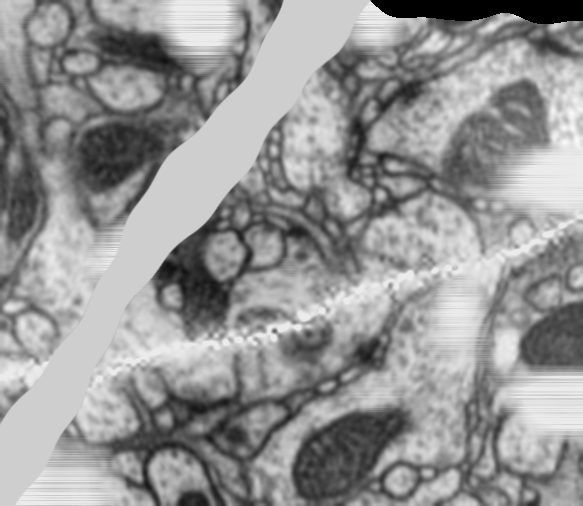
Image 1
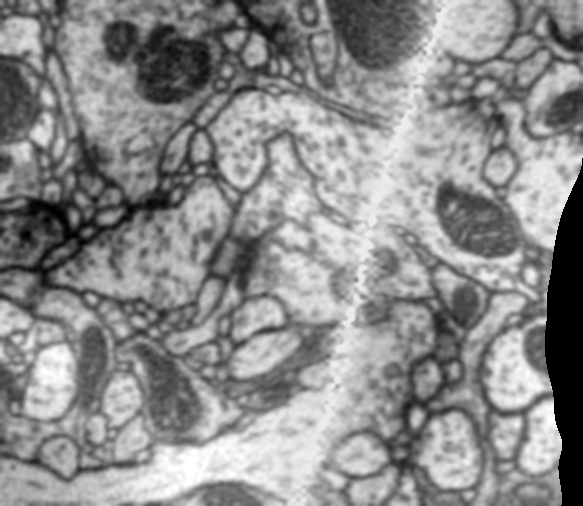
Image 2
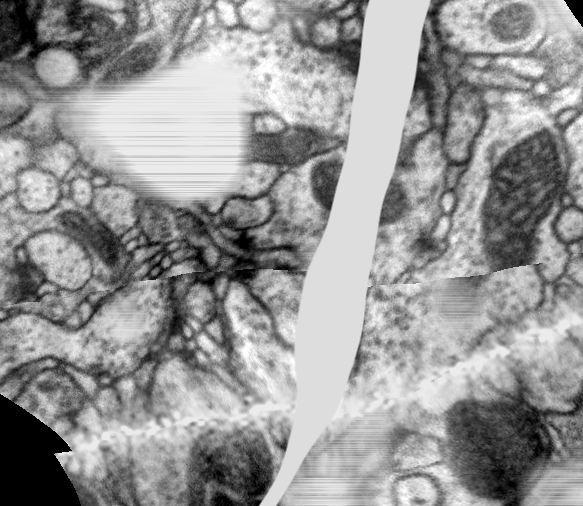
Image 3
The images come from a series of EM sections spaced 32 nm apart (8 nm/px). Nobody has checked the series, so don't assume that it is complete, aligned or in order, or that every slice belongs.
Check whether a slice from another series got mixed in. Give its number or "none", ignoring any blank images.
none

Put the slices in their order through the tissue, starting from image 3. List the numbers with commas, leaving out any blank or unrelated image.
3, 1, 2

